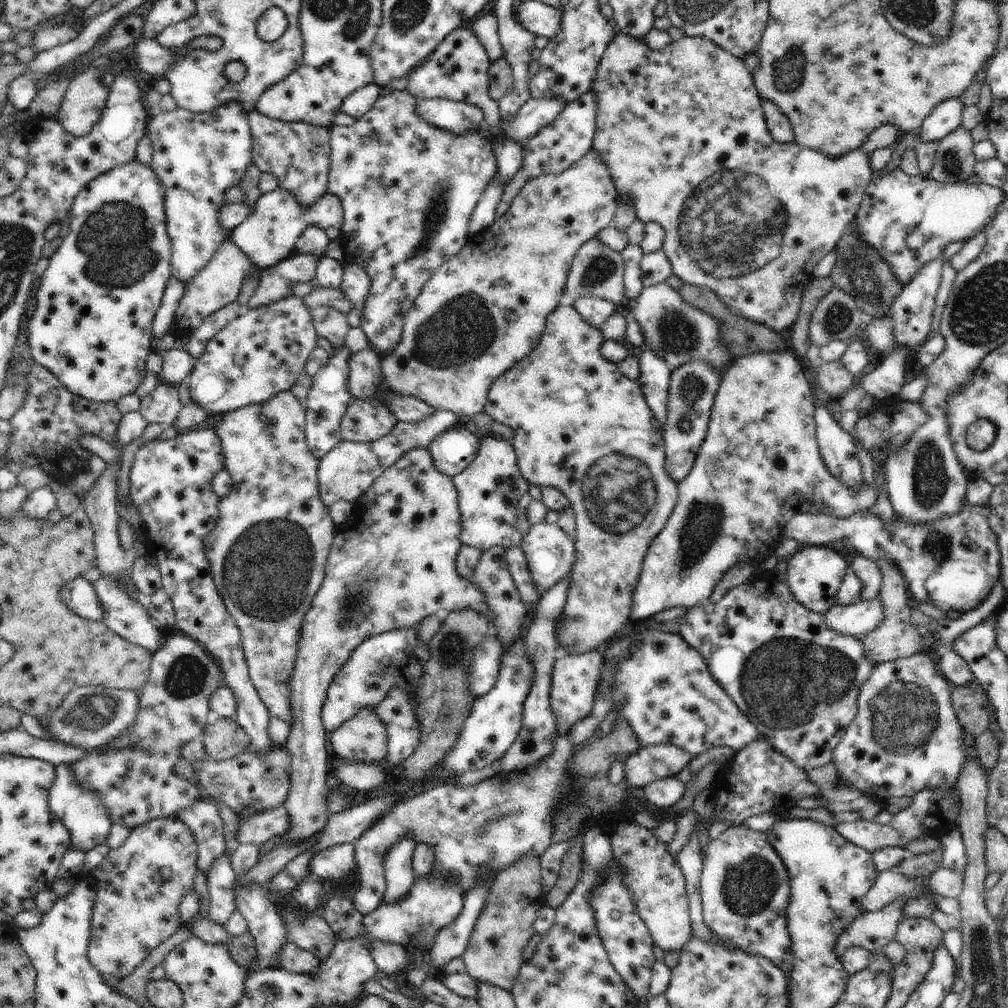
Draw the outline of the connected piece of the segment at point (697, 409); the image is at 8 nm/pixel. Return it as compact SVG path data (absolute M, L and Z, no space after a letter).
M705 362L688 363L671 371L668 412L663 441L665 470L677 482L682 482L694 466L696 455L707 435L711 408L721 380L719 370Z

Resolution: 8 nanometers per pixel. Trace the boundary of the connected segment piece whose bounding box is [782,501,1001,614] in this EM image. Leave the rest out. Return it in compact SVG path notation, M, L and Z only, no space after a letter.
M966 501L957 514L939 519L935 523L907 525L894 516L894 526L884 528L882 520L870 512L856 513L848 518L836 518L824 513L795 514L783 528L782 537L793 538L804 546L840 546L842 540L848 539L855 549L874 562L886 561L895 565L907 582L907 589L918 602L934 604L945 613L958 611L962 614L977 609L1001 576L1001 554L996 535L989 525L990 508L985 505L973 505Z

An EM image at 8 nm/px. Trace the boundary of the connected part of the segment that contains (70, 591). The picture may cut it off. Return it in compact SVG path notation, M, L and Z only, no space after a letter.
M78 576L59 590L59 599L75 615L90 621L101 621L104 611L98 602L92 583Z

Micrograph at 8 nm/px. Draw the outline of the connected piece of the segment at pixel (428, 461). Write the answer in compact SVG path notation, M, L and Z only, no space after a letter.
M414 449L405 454L400 460L394 463L393 467L386 469L373 483L368 490L356 500L353 504L353 511L348 516L345 523L337 526L337 533L333 540L327 563L325 566L325 577L321 582L316 596L311 602L310 608L304 617L302 623L301 639L299 649L295 660L295 672L291 676L288 686L291 688L291 711L293 714L293 723L290 725L290 734L285 747L291 754L291 789L283 804L288 811L290 822L288 830L281 836L282 844L300 843L305 839L312 839L324 830L329 819L329 808L327 807L327 793L330 790L331 778L330 754L326 750L326 732L321 719L322 705L327 697L327 690L334 678L334 675L342 668L350 653L360 646L365 640L376 635L387 633L398 629L409 629L416 627L426 616L431 614L446 614L453 610L462 610L463 608L473 608L475 611L487 616L487 606L485 603L484 592L472 581L462 578L457 572L456 557L462 541L459 537L461 531L461 516L459 513L457 490L452 482L452 478L438 472L434 466L430 451L428 449Z

